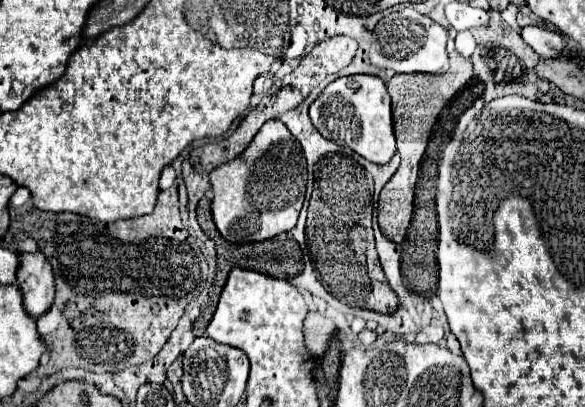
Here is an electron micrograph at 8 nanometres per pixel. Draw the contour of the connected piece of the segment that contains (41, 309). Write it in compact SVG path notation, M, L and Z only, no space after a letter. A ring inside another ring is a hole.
M21 253L21 271L17 273L17 285L23 293L23 305L29 317L39 319L53 305L53 271L43 253Z

